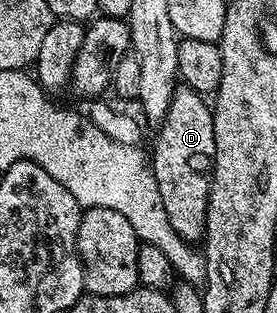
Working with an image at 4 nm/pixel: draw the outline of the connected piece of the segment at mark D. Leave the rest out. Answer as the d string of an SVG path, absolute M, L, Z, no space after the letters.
M177 85L170 100L170 108L158 124L157 130L160 131L157 132L156 143L152 146L152 152L150 151L150 167L154 180L157 181L158 192L161 193L167 217L178 236L191 244L199 243L204 237L204 225L208 220L208 194L212 191L212 169L216 159L213 107L209 103L207 106L204 102L207 101L189 86Z

